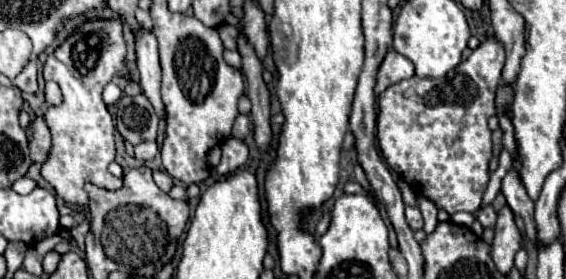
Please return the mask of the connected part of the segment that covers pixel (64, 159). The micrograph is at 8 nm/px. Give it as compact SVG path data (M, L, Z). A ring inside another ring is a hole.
M99 19L99 21L87 21L83 23L61 47L57 47L43 65L43 77L45 81L55 81L63 91L63 103L59 107L49 107L45 113L45 121L51 129L53 147L49 153L47 163L41 167L41 175L51 183L56 195L69 205L88 205L89 198L84 190L88 182L98 187L117 190L123 185L122 178L117 178L107 171L107 165L115 159L115 125L113 117L103 101L103 89L115 75L127 75L129 71L125 67L125 39L123 39L123 25L117 19Z

